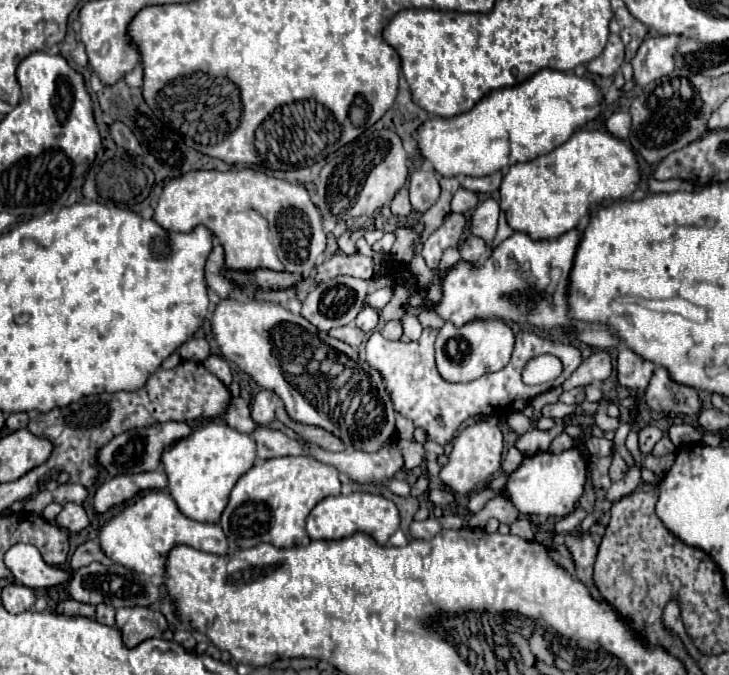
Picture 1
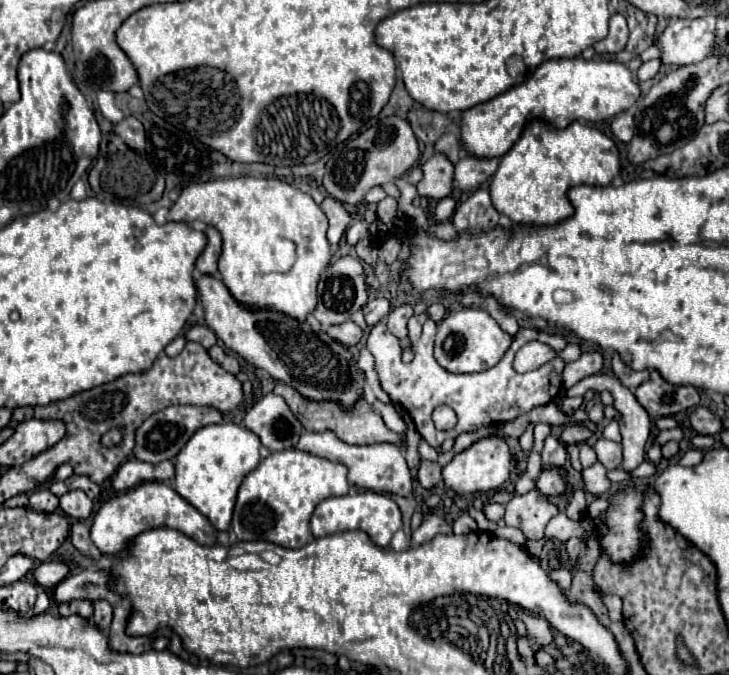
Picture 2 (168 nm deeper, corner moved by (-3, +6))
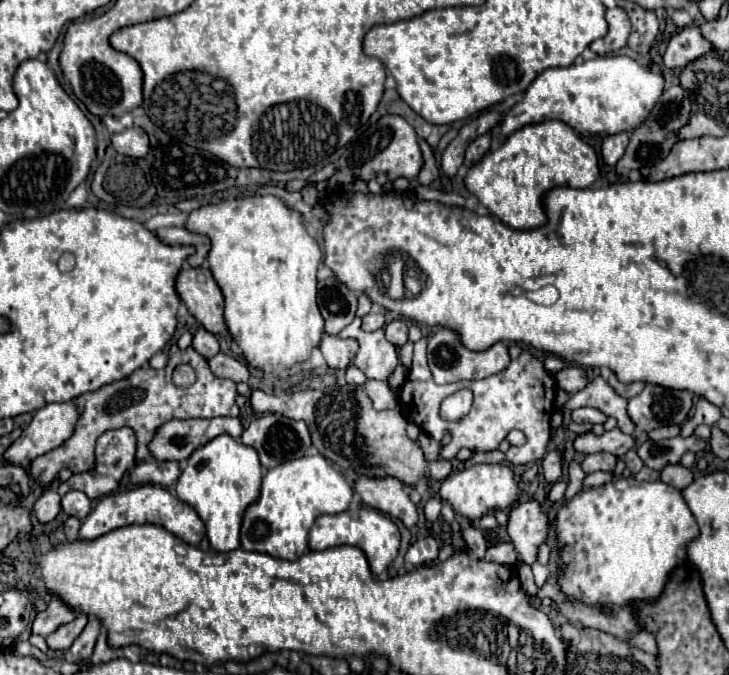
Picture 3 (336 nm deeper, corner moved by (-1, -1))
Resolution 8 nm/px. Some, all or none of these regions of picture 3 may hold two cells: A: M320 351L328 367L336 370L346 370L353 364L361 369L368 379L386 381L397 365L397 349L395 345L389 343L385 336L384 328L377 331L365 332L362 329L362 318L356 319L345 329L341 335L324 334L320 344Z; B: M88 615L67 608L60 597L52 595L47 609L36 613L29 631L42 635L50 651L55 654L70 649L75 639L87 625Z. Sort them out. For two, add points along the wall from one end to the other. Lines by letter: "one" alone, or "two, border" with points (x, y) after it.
A: two, border (340, 335), (352, 337), (358, 344), (358, 349), (352, 359), (352, 363)
B: two, border (78, 612), (69, 622), (61, 624), (45, 637)

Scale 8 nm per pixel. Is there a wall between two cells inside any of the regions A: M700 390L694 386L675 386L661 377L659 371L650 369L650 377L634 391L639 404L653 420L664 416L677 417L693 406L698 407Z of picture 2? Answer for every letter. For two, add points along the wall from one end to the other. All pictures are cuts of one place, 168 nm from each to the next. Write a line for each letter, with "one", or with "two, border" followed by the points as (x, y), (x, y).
A: one

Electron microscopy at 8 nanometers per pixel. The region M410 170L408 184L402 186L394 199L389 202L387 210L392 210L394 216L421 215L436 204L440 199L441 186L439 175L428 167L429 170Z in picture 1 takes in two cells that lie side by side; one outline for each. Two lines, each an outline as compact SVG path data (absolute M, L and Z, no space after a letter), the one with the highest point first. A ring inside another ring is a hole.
M430 167L429 170L414 170L415 168L410 170L408 179L409 199L414 214L421 215L440 199L441 186L435 170Z
M404 185L398 192L396 192L396 195L394 195L394 199L389 202L389 205L387 206L387 210L392 210L392 214L394 216L414 216L414 211L412 209L412 205L410 203L409 199L409 185Z

